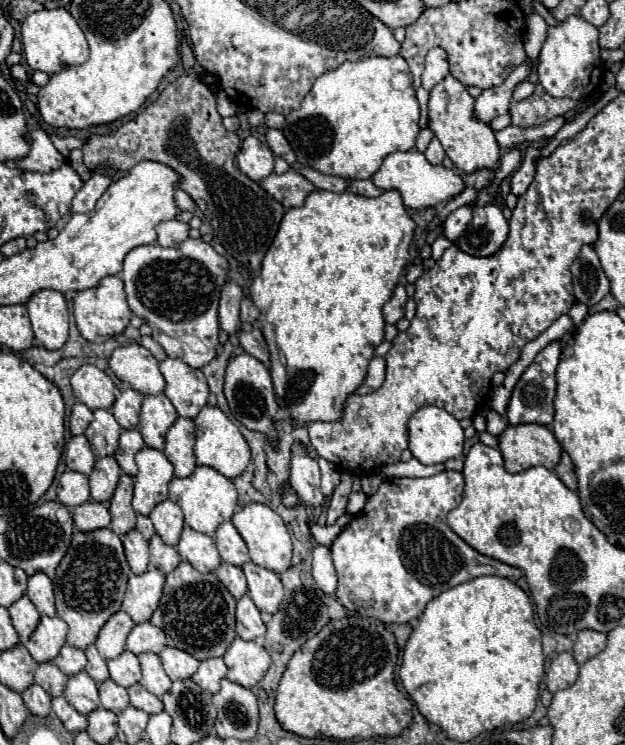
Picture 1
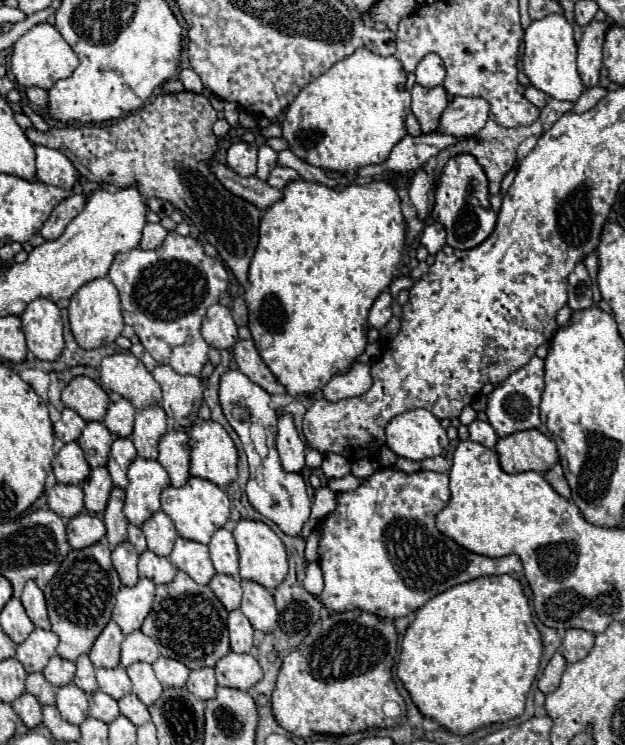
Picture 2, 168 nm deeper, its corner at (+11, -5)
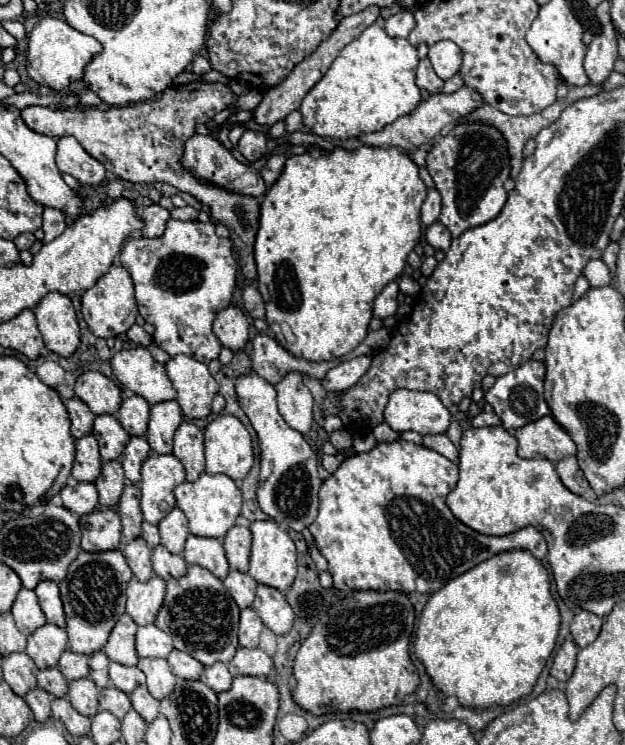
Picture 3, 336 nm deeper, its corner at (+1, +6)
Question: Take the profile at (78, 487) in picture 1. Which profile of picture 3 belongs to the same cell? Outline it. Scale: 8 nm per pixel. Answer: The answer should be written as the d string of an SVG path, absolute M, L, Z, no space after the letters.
M73 483L61 491L63 507L77 515L87 515L97 509L97 489L93 483Z

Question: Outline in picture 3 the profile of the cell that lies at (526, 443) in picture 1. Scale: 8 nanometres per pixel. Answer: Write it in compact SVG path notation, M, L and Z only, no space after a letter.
M551 415L517 429L515 437L519 441L519 457L523 459L543 457L555 463L577 451L569 433Z

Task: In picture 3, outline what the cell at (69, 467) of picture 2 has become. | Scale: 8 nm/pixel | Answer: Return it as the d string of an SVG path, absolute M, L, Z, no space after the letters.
M93 435L81 437L77 441L77 455L75 455L75 465L73 465L73 477L77 481L89 481L93 483L95 477L101 473L103 461L99 455L99 445Z

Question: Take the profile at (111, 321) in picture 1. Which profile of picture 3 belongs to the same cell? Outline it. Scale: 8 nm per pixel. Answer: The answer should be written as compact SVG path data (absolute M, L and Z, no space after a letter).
M111 265L111 269L97 279L97 283L85 291L83 299L81 299L81 313L85 323L89 325L91 333L97 337L117 337L121 333L125 333L137 317L137 303L133 297L133 281L131 275L119 267L119 265Z

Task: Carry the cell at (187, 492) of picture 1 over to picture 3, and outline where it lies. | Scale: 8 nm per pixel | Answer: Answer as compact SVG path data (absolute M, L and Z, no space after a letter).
M203 473L195 483L181 483L175 487L177 507L185 513L189 529L199 537L225 537L225 533L235 525L235 519L241 513L241 491L235 481L227 475L209 475Z

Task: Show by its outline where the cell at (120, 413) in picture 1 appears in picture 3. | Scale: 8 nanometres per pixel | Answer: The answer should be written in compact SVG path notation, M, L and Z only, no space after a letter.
M133 395L121 403L115 417L131 437L141 437L145 435L149 423L149 403L143 397Z

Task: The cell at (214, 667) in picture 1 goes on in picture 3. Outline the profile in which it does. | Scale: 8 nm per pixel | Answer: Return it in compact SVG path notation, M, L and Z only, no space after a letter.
M215 663L215 665L211 665L211 667L205 667L205 671L203 671L203 675L201 675L201 681L207 685L207 687L211 687L215 693L223 693L223 691L227 691L227 689L231 689L231 681L233 681L233 677L231 677L231 673L229 673L229 669L227 669L227 663Z

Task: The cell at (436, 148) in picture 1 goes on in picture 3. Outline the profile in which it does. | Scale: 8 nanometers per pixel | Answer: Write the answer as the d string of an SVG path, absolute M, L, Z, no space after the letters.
M429 189L427 199L425 199L423 207L421 207L421 221L429 227L431 223L437 221L439 213L441 213L441 195L439 195L437 189Z

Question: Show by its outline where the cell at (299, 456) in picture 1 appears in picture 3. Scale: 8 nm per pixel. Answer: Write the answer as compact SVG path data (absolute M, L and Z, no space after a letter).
M287 373L275 385L275 391L279 413L283 415L283 419L299 433L307 433L313 421L313 395L303 385L303 373Z

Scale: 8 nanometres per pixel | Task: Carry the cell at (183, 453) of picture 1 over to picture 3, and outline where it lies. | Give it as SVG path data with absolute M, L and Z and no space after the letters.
M183 421L175 431L173 455L183 463L187 471L187 481L197 481L199 475L205 471L203 431L197 425Z

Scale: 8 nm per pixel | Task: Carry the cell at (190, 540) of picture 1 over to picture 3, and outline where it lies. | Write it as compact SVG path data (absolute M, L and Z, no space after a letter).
M189 535L185 549L183 549L183 559L189 565L201 565L201 567L209 569L221 581L229 573L229 563L227 563L221 539Z

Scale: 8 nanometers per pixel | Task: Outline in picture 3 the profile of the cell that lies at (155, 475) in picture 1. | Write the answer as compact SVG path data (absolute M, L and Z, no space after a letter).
M153 453L141 467L141 511L143 511L143 517L145 521L153 523L153 525L159 525L159 521L171 513L171 509L175 507L175 497L173 497L173 489L185 481L185 469L181 465L181 461L175 457L175 455L157 455Z

